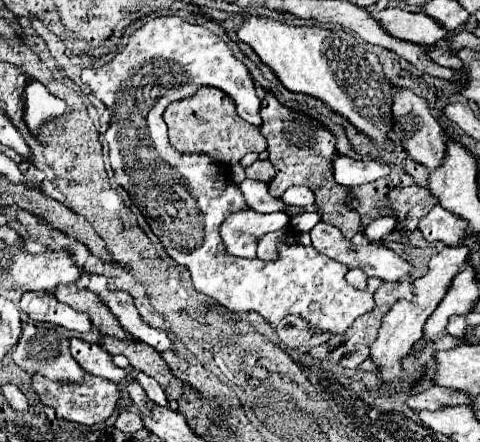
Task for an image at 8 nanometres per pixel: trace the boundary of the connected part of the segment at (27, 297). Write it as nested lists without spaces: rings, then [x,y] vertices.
[[[37,291],[37,293],[25,293],[19,307],[33,319],[33,321],[47,321],[53,325],[61,325],[71,331],[91,331],[93,323],[87,313],[77,311],[69,305],[59,303],[49,291]]]

